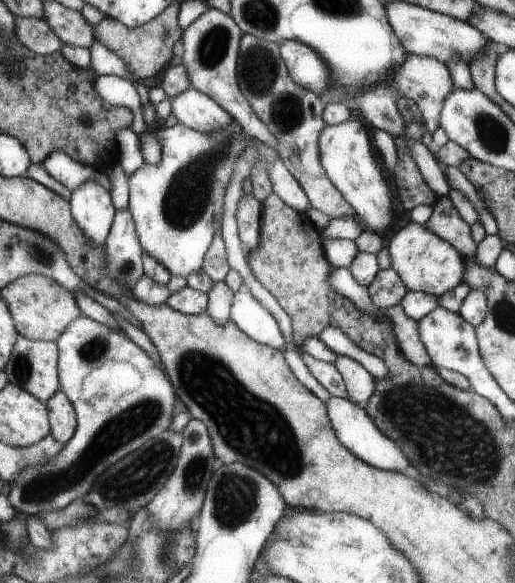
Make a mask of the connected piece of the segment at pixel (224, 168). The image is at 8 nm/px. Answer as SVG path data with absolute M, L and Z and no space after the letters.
M238 121L236 123L238 127L220 129L216 133L194 131L182 123L168 129L157 127L154 135L161 143L160 163L144 163L138 171L128 176L128 207L137 227L138 239L141 240L145 253L158 259L173 275L188 277L190 273L202 269L202 263L205 263L205 255L214 241L216 231L222 231L224 194L230 175L234 171L234 163L238 163L248 144L253 144L253 140L244 132L241 124Z

